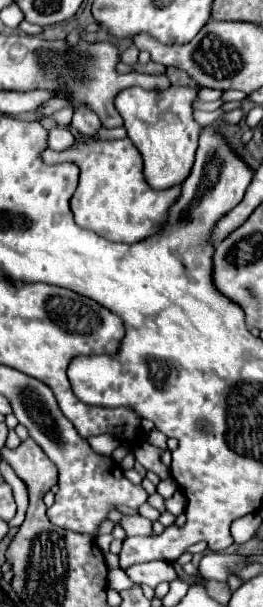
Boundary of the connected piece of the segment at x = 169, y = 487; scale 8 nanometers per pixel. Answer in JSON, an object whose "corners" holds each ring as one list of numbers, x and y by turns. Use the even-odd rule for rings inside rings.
{"corners":[[167,478,163,482,157,484,157,492,163,496,163,498,171,498,175,492,177,492,177,484,173,478]]}

